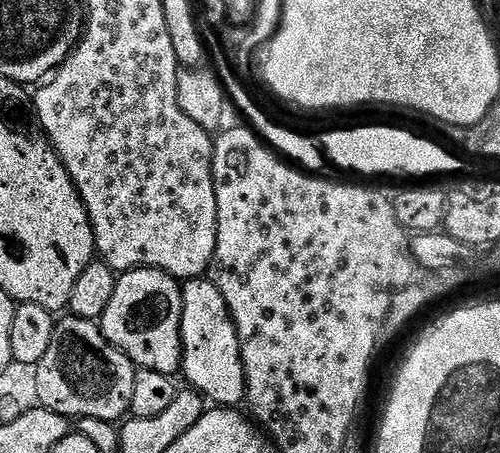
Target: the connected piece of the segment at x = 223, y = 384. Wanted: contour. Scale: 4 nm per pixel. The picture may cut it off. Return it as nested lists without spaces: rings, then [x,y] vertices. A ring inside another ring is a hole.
[[[210,278],[188,279],[182,284],[182,289],[181,345],[183,346],[183,366],[181,375],[187,378],[186,386],[198,391],[208,404],[218,405],[223,409],[238,408],[246,400],[247,382],[241,359],[241,345],[237,337],[235,322],[229,313],[229,305],[225,305],[225,297],[221,297],[221,289],[217,289],[217,285],[211,282]]]

